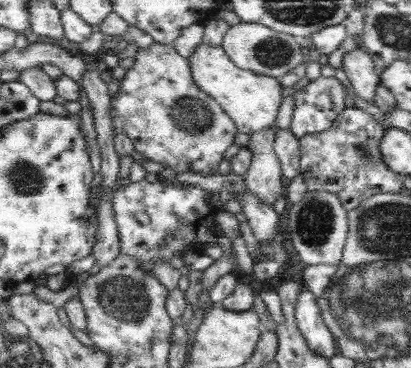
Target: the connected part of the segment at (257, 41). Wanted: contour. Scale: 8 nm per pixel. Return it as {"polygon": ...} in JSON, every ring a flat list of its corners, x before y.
{"polygon":[[242,22,230,26,220,46,226,50,235,66,241,67,242,70,277,78,288,74,305,60,305,50,292,34,279,32,257,22]]}

